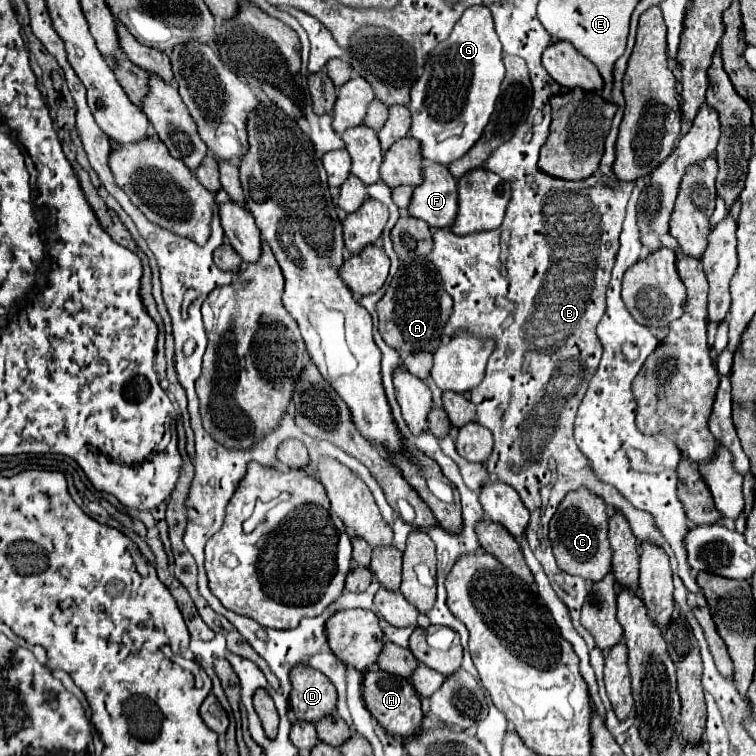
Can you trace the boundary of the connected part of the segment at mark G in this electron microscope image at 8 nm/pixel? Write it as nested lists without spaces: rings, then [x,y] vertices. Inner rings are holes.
[[[473,6],[467,8],[463,12],[463,16],[459,18],[459,22],[455,24],[453,32],[449,34],[447,40],[443,40],[427,58],[425,68],[421,78],[417,80],[417,84],[411,90],[411,102],[409,102],[409,110],[411,110],[411,130],[409,134],[413,138],[417,138],[421,142],[421,156],[425,160],[431,162],[439,162],[439,164],[451,164],[455,160],[459,160],[461,156],[465,156],[471,146],[479,140],[479,136],[483,134],[483,128],[489,122],[489,116],[495,110],[495,102],[499,96],[499,86],[505,78],[505,66],[503,66],[503,58],[501,58],[501,42],[493,30],[493,18],[489,14],[489,8],[485,6]],[[457,124],[465,124],[463,134],[457,138],[447,138],[443,142],[435,140],[435,134],[441,130],[451,130]]]

